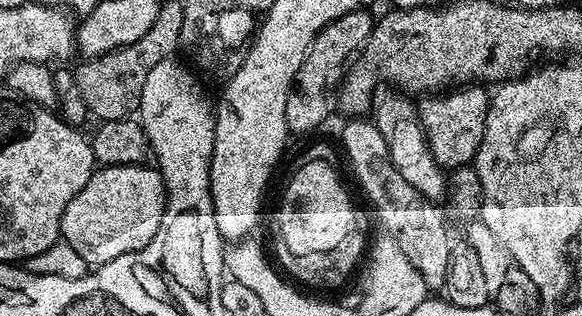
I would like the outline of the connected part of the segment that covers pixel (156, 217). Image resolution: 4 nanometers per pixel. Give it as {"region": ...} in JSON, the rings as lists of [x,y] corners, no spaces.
{"region":[[[151,165],[100,166],[99,168],[93,169],[90,180],[86,180],[86,188],[82,188],[82,192],[78,192],[78,196],[74,196],[74,200],[70,200],[70,204],[66,204],[66,212],[62,216],[62,224],[60,225],[63,241],[68,242],[70,248],[74,248],[74,252],[78,252],[78,256],[82,256],[82,260],[86,260],[89,267],[92,268],[106,264],[110,260],[118,260],[118,256],[126,256],[130,252],[138,252],[142,248],[146,248],[146,244],[150,244],[150,240],[154,240],[154,232],[158,232],[158,224],[162,224],[164,199],[164,181],[162,180],[160,171]]]}

